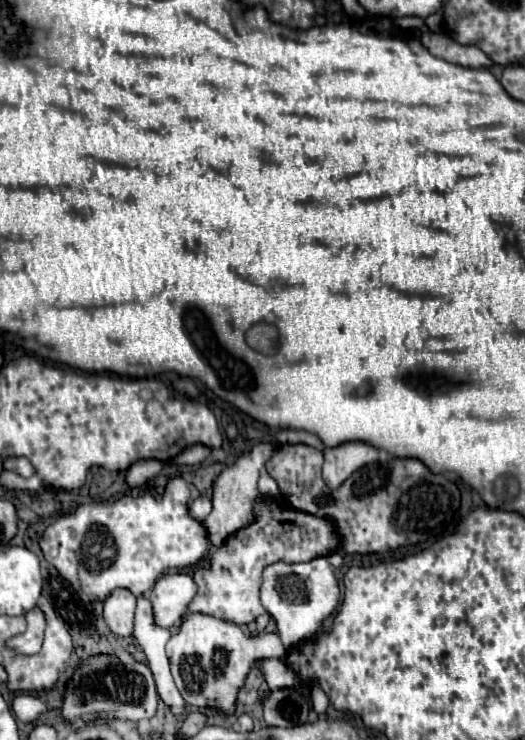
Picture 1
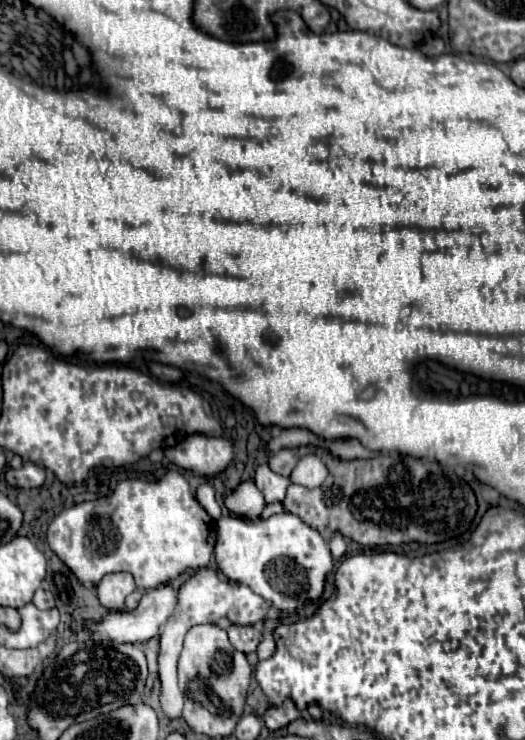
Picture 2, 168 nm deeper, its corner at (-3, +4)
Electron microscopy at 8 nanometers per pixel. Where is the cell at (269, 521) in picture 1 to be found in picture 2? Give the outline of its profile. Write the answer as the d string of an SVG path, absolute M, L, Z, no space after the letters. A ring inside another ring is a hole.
M200 568L190 580L186 580L178 590L178 604L172 618L166 622L160 636L160 656L158 656L158 672L160 672L160 702L162 710L168 718L178 718L184 706L184 694L178 688L176 678L176 662L182 650L182 638L196 624L216 624L220 618L228 618L232 624L252 626L264 620L268 612L268 604L262 596L254 594L246 584L220 580L214 568Z

